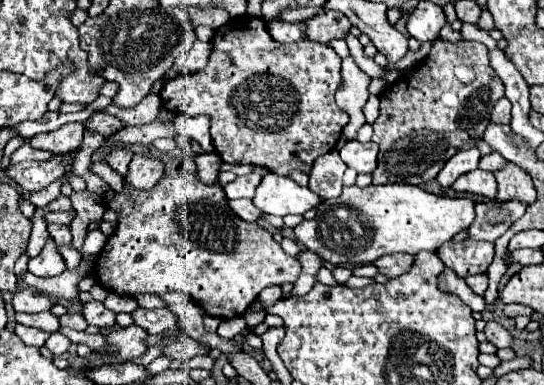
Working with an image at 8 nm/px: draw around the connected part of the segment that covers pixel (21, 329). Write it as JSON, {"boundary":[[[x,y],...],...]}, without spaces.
{"boundary":[[[22,324],[16,326],[16,334],[18,334],[18,338],[20,338],[26,346],[36,346],[36,348],[40,348],[40,346],[48,340],[48,336],[50,336],[50,332],[46,332],[46,330],[38,330],[38,328],[22,326]]]}

